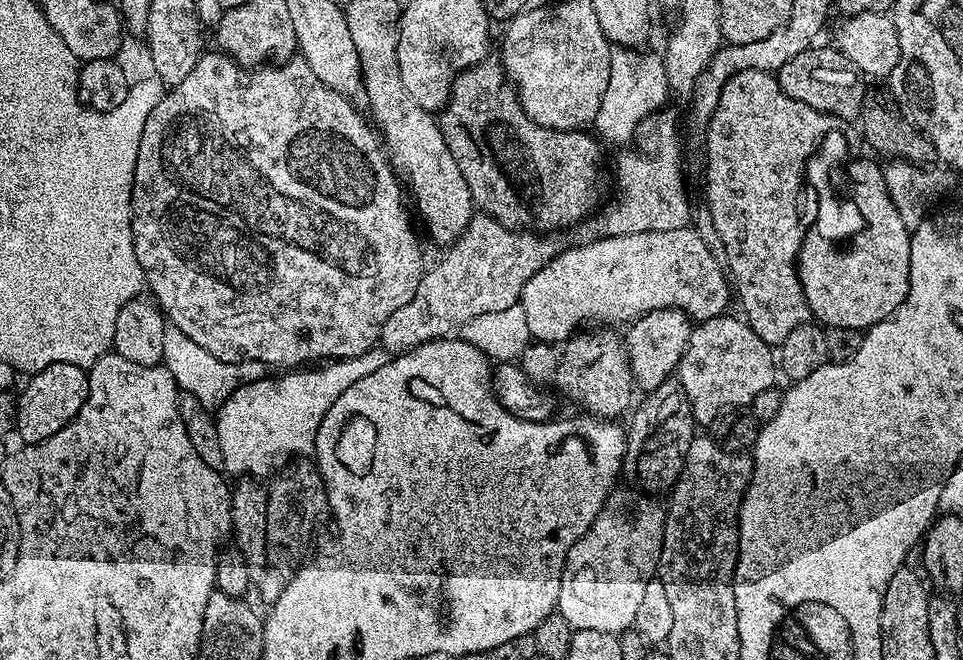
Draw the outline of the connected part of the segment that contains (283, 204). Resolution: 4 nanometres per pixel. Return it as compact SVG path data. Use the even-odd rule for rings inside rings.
M219 50L211 51L205 51L196 59L194 70L190 70L190 74L186 74L186 78L182 78L182 82L171 85L170 90L165 91L162 102L158 102L158 106L154 106L154 110L150 110L150 118L146 118L146 126L142 126L142 138L138 142L138 158L132 179L132 237L134 238L134 250L138 254L138 262L144 271L144 283L147 291L153 292L151 295L160 311L164 313L167 323L178 326L178 330L182 330L182 334L186 334L186 338L198 342L198 346L202 346L202 350L210 350L210 354L214 354L214 358L218 358L222 362L237 364L253 360L267 364L276 370L296 370L309 362L335 362L354 358L370 351L371 348L377 347L380 331L386 318L390 318L390 314L394 314L394 310L406 306L406 302L410 302L414 298L414 290L418 290L418 282L422 275L420 244L416 241L415 234L412 233L412 224L408 221L407 214L404 213L403 202L400 201L402 184L394 175L394 169L382 151L381 141L378 139L373 125L367 119L364 121L356 113L352 106L353 101L349 97L338 94L334 90L330 90L330 86L323 84L318 78L318 74L314 74L314 70L310 70L310 66L302 58L289 58L275 66L256 67L237 64L235 60Z

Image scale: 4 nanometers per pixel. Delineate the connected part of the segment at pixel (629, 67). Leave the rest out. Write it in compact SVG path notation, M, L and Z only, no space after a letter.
M617 47L612 53L610 80L606 82L606 94L602 94L602 102L594 121L594 128L597 128L595 131L601 141L624 144L628 140L629 143L636 135L636 128L670 96L663 59L659 55L651 56L643 52Z

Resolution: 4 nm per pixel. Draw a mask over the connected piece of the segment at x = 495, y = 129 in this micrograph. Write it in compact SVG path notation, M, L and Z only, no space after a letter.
M485 58L456 75L438 123L450 154L454 154L454 162L458 162L458 170L462 170L462 178L466 178L473 205L483 215L493 216L502 226L552 234L557 231L555 228L568 228L580 219L583 221L601 203L601 141L595 135L587 136L589 133L584 130L563 132L535 124L522 110L515 88L495 59Z

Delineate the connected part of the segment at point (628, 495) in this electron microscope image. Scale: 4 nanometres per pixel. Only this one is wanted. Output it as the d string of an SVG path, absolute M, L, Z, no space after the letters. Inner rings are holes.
M623 487L609 491L608 501L594 518L590 530L586 530L583 538L570 546L570 554L564 563L556 607L573 630L602 630L617 634L629 631L635 625L646 582L657 575L664 537L665 505L661 501L659 504L655 495L641 494L631 487Z

